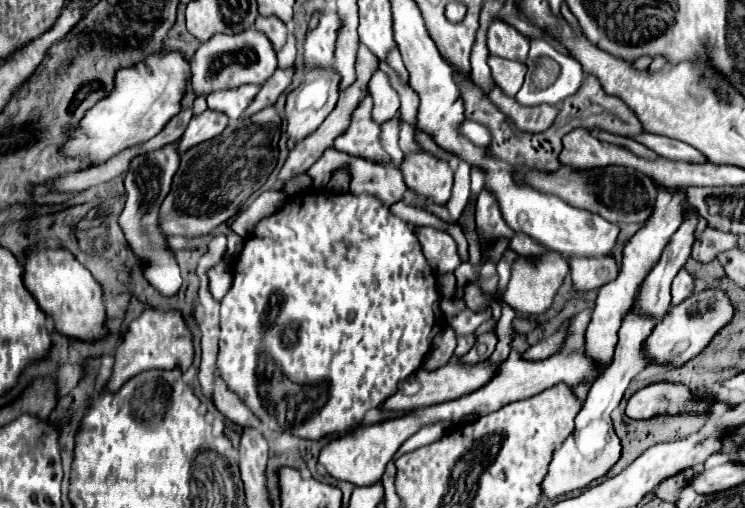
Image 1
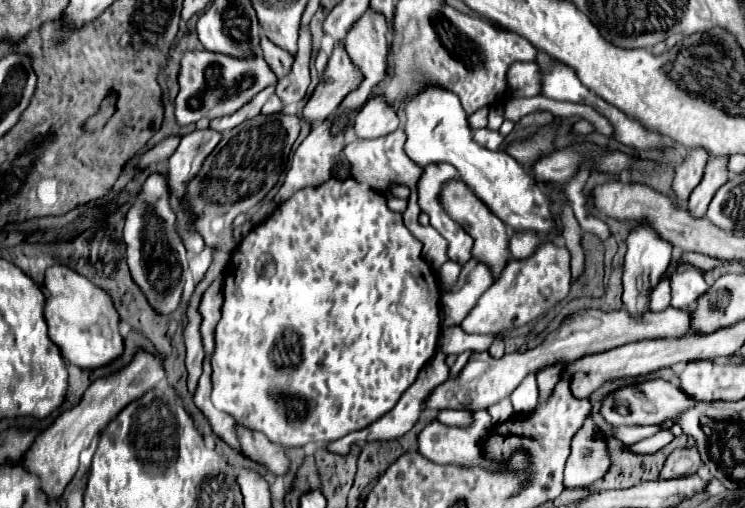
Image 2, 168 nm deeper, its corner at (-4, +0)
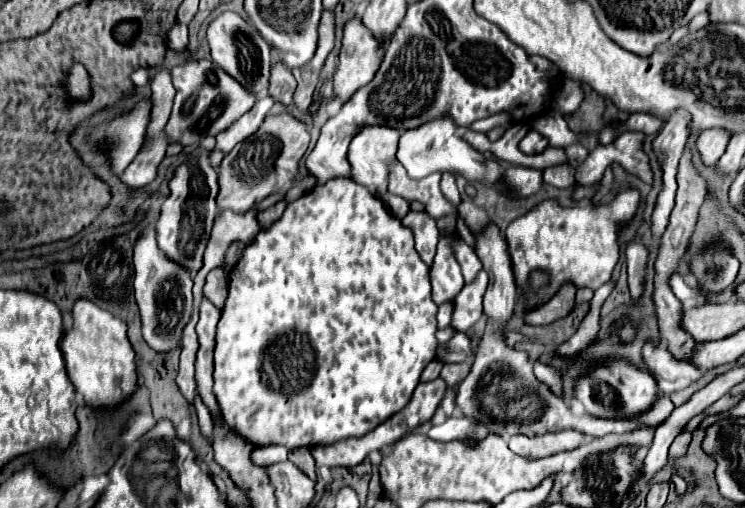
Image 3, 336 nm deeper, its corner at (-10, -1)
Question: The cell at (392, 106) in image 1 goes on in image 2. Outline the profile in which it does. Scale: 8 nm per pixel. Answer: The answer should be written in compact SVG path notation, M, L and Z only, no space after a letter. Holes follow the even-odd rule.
M381 98L369 100L369 104L355 116L353 132L357 138L381 138L399 128L399 118L395 108L385 104Z

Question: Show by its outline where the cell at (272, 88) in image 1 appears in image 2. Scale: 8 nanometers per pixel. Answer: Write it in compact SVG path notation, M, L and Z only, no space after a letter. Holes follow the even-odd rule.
M301 26L301 32L299 32L299 50L297 50L293 68L291 68L289 76L285 76L285 78L281 78L277 82L277 90L275 90L275 94L281 98L281 102L285 106L293 104L293 102L299 102L299 100L305 98L307 88L311 84L309 62L311 62L311 32L309 32L307 26Z

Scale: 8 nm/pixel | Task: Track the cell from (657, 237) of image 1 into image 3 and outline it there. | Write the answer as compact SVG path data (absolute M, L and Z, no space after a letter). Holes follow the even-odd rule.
M719 129L703 131L697 137L697 143L695 143L695 147L697 147L699 155L701 155L703 165L707 165L707 167L715 165L719 161L719 157L723 155L725 147L727 147L727 141L729 141L727 133L719 133Z

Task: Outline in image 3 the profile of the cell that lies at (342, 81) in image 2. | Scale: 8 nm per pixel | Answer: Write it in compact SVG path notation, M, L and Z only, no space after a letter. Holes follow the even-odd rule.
M351 19L347 23L339 51L339 65L333 75L333 95L343 103L375 77L385 53L385 47L375 45L371 33L363 29L361 21Z

